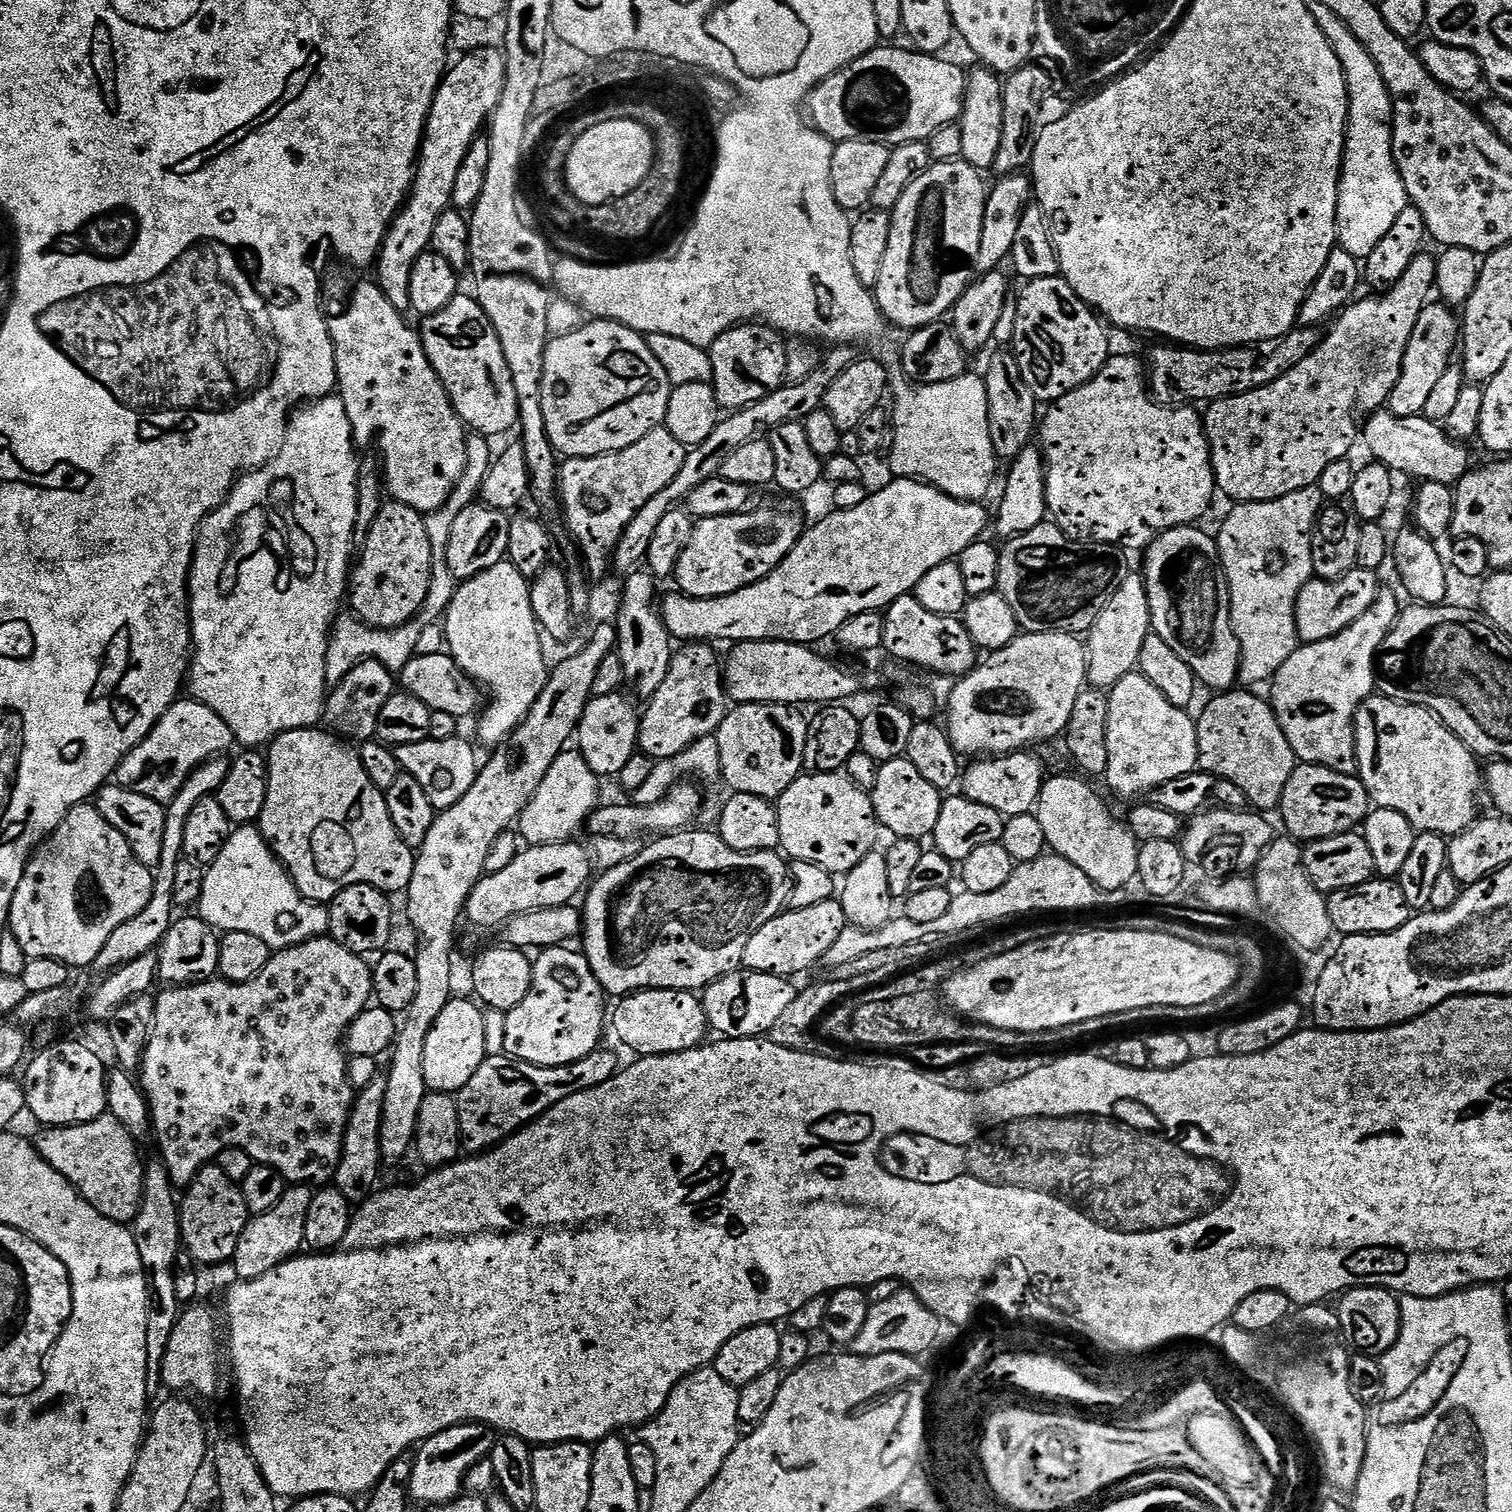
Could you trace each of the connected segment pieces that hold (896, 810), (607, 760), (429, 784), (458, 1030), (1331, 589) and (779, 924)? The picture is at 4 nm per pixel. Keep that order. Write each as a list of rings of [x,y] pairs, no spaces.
[[[907,758],[883,761],[870,795],[879,827],[893,832],[891,835],[897,840],[923,841],[931,837],[934,826],[938,826],[938,814],[944,805],[942,794],[918,774],[914,762]]]
[[[618,691],[589,700],[580,719],[578,729],[580,752],[584,755],[585,762],[588,763],[585,764],[587,771],[599,778],[619,777],[622,766],[626,766],[626,762],[630,762],[630,758],[638,752],[637,740],[642,716],[638,710],[636,713],[635,702],[624,695],[623,691]]]
[[[456,735],[454,738],[442,738],[441,740],[427,739],[422,742],[414,742],[413,744],[402,744],[395,749],[397,762],[403,771],[408,772],[414,778],[418,778],[422,790],[426,790],[426,798],[430,798],[430,802],[438,810],[443,810],[454,806],[454,802],[458,802],[466,794],[466,790],[470,790],[470,786],[474,786],[476,781],[476,773],[478,771],[478,760],[476,764],[476,752],[472,749],[472,744],[468,740],[463,740],[463,735]]]
[[[453,998],[446,1010],[438,1014],[438,1022],[434,1022],[430,1038],[426,1038],[426,1055],[422,1058],[422,1071],[426,1074],[429,1092],[455,1094],[462,1091],[466,1082],[470,1082],[470,1078],[478,1074],[478,1066],[482,1066],[487,1057],[484,1012],[479,1003],[469,1000]]]
[[[1355,567],[1341,580],[1322,580],[1313,578],[1300,591],[1296,599],[1296,635],[1304,644],[1313,644],[1334,638],[1346,630],[1376,602],[1382,591],[1382,585],[1375,571],[1371,568]]]
[[[836,898],[818,902],[818,906],[785,910],[773,920],[768,920],[766,926],[762,926],[750,938],[743,967],[749,972],[796,978],[799,972],[823,961],[826,950],[838,942],[838,934],[842,934],[845,927],[844,911]]]

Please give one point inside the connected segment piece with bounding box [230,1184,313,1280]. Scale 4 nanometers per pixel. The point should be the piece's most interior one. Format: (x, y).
(270, 1239)

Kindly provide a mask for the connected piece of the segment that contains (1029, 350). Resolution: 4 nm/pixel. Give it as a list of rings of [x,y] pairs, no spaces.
[[[1061,275],[1029,280],[1023,287],[1016,296],[1018,318],[1014,322],[1011,347],[1022,370],[1022,378],[1036,395],[1037,401],[1061,400],[1066,394],[1070,394],[1070,390],[1078,390],[1078,386],[1090,382],[1090,378],[1094,378],[1094,374],[1098,374],[1098,370],[1102,370],[1102,366],[1108,361],[1110,349],[1108,336],[1104,333],[1105,325],[1101,317],[1089,308],[1082,298],[1078,298],[1076,291]]]

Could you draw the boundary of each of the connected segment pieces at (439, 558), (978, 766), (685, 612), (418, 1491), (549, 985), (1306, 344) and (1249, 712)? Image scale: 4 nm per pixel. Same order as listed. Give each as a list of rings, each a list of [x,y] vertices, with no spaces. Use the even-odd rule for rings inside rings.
[[[333,394],[325,396],[323,400],[305,403],[293,411],[288,421],[288,433],[284,439],[283,452],[279,452],[266,467],[245,472],[232,485],[232,490],[222,502],[222,506],[218,506],[213,510],[205,518],[204,523],[200,525],[200,530],[196,533],[196,553],[192,555],[192,569],[188,575],[188,615],[192,617],[192,647],[194,651],[190,657],[190,679],[187,681],[186,688],[187,691],[192,691],[189,692],[191,699],[210,706],[210,710],[217,712],[226,722],[226,726],[230,726],[237,745],[244,744],[240,746],[248,750],[256,750],[261,746],[271,745],[272,741],[277,736],[281,736],[283,732],[298,730],[299,728],[317,727],[324,720],[324,709],[330,686],[342,682],[342,678],[346,678],[346,674],[350,674],[350,670],[354,665],[359,664],[361,660],[377,660],[382,662],[382,666],[389,668],[393,674],[399,674],[406,666],[406,662],[410,662],[412,657],[417,655],[419,648],[416,647],[419,646],[420,639],[424,636],[424,631],[435,620],[440,622],[445,619],[450,602],[456,593],[458,581],[450,570],[450,558],[446,558],[446,550],[450,546],[450,530],[454,530],[454,518],[458,518],[458,514],[462,514],[462,510],[466,510],[472,504],[477,503],[480,488],[484,485],[484,479],[492,468],[494,459],[494,451],[492,452],[492,448],[488,444],[491,443],[487,436],[479,434],[468,436],[468,441],[466,442],[466,470],[462,474],[458,486],[452,491],[450,498],[438,511],[427,513],[424,525],[426,526],[426,534],[430,534],[432,578],[430,590],[426,594],[424,607],[416,615],[415,620],[411,620],[408,624],[401,626],[401,628],[371,628],[370,625],[365,624],[363,620],[352,614],[340,616],[336,620],[336,615],[340,612],[340,603],[343,600],[345,603],[346,593],[350,588],[350,565],[354,560],[352,544],[355,545],[357,543],[358,490],[360,489],[359,482],[362,475],[362,467],[360,468],[359,462],[356,461],[358,449],[356,441],[352,438],[350,418],[346,418],[346,406],[341,402],[339,395]]]
[[[1028,750],[1009,752],[1003,756],[980,758],[963,769],[962,794],[978,806],[990,806],[1005,818],[1032,812],[1037,807],[1040,791],[1046,779],[1044,764]]]
[[[892,478],[889,481],[885,488],[880,488],[877,492],[873,491],[868,495],[866,502],[862,502],[862,506],[854,506],[854,510],[836,508],[832,510],[829,516],[822,517],[813,528],[805,527],[801,531],[800,540],[794,546],[794,550],[790,550],[788,557],[766,578],[762,578],[750,586],[742,586],[742,590],[734,590],[734,594],[726,594],[725,596],[698,598],[697,596],[685,596],[683,592],[676,590],[673,591],[673,596],[668,596],[665,600],[663,597],[662,615],[664,625],[667,626],[673,641],[715,642],[714,640],[728,640],[727,642],[739,642],[741,640],[777,640],[778,642],[790,642],[791,644],[819,645],[819,640],[824,640],[827,636],[828,639],[835,637],[836,631],[846,622],[850,622],[850,618],[867,612],[887,610],[895,600],[907,596],[915,590],[918,582],[922,582],[922,578],[926,578],[926,574],[930,574],[930,570],[934,570],[934,566],[942,566],[955,561],[962,554],[962,550],[966,550],[966,546],[970,546],[985,535],[984,527],[988,524],[988,512],[983,508],[985,506],[983,503],[971,500],[956,500],[953,496],[941,492],[940,489],[933,488],[931,484],[911,478]]]
[[[455,1424],[442,1434],[434,1434],[419,1445],[412,1462],[412,1477],[408,1495],[420,1504],[435,1506],[449,1504],[465,1491],[464,1480],[476,1464],[487,1461],[498,1439],[497,1433],[486,1424]]]
[[[572,946],[543,949],[533,959],[532,981],[530,990],[514,1010],[506,1016],[506,1040],[503,1055],[513,1056],[516,1060],[530,1062],[534,1066],[557,1068],[566,1066],[570,1062],[578,1062],[586,1058],[601,1047],[606,1028],[606,1012],[604,1016],[604,1000],[606,993],[604,987],[594,978],[594,970],[590,970],[590,962],[583,951],[572,949]]]
[[[1297,326],[1275,343],[1226,348],[1219,352],[1205,352],[1187,346],[1160,346],[1164,348],[1154,349],[1148,360],[1146,356],[1150,369],[1150,392],[1165,406],[1204,406],[1213,400],[1241,396],[1278,382],[1278,378],[1306,359],[1319,346],[1321,339],[1320,328]]]
[[[1229,690],[1213,695],[1213,700],[1196,720],[1198,764],[1203,771],[1234,782],[1234,786],[1246,794],[1253,809],[1276,810],[1280,807],[1282,790],[1286,790],[1286,782],[1290,782],[1298,761],[1278,722],[1276,709],[1265,697],[1263,700],[1252,692],[1255,691]]]

